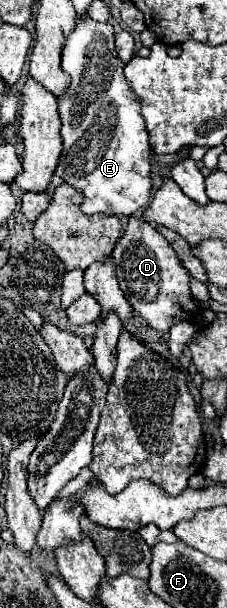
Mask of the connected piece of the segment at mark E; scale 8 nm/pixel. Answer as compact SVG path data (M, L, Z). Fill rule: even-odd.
M80 22L68 36L62 50L62 70L72 76L72 84L62 98L58 98L58 112L62 118L62 140L64 150L56 174L64 182L72 184L84 194L82 212L84 214L104 214L104 216L130 216L136 210L148 206L152 194L152 168L150 168L150 144L148 132L140 114L140 104L134 92L128 88L124 78L124 62L118 58L114 48L114 30L110 24L100 22Z

